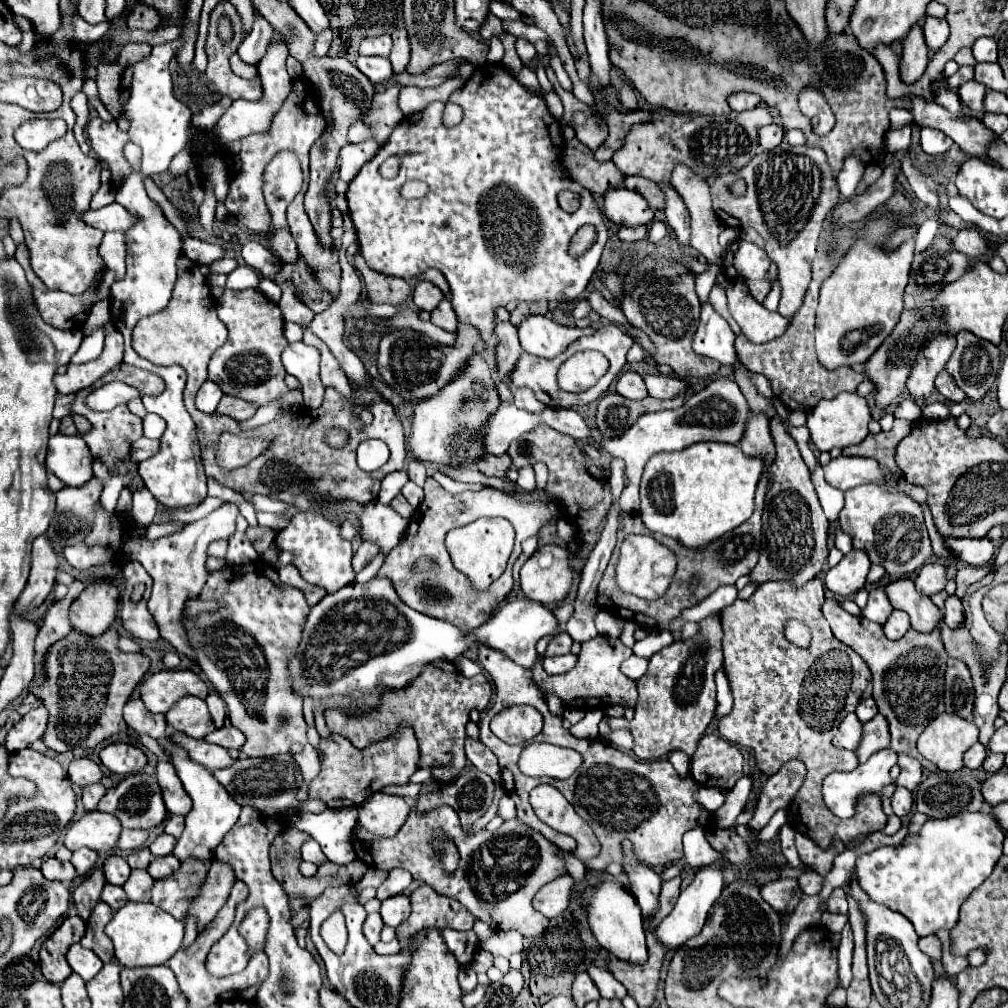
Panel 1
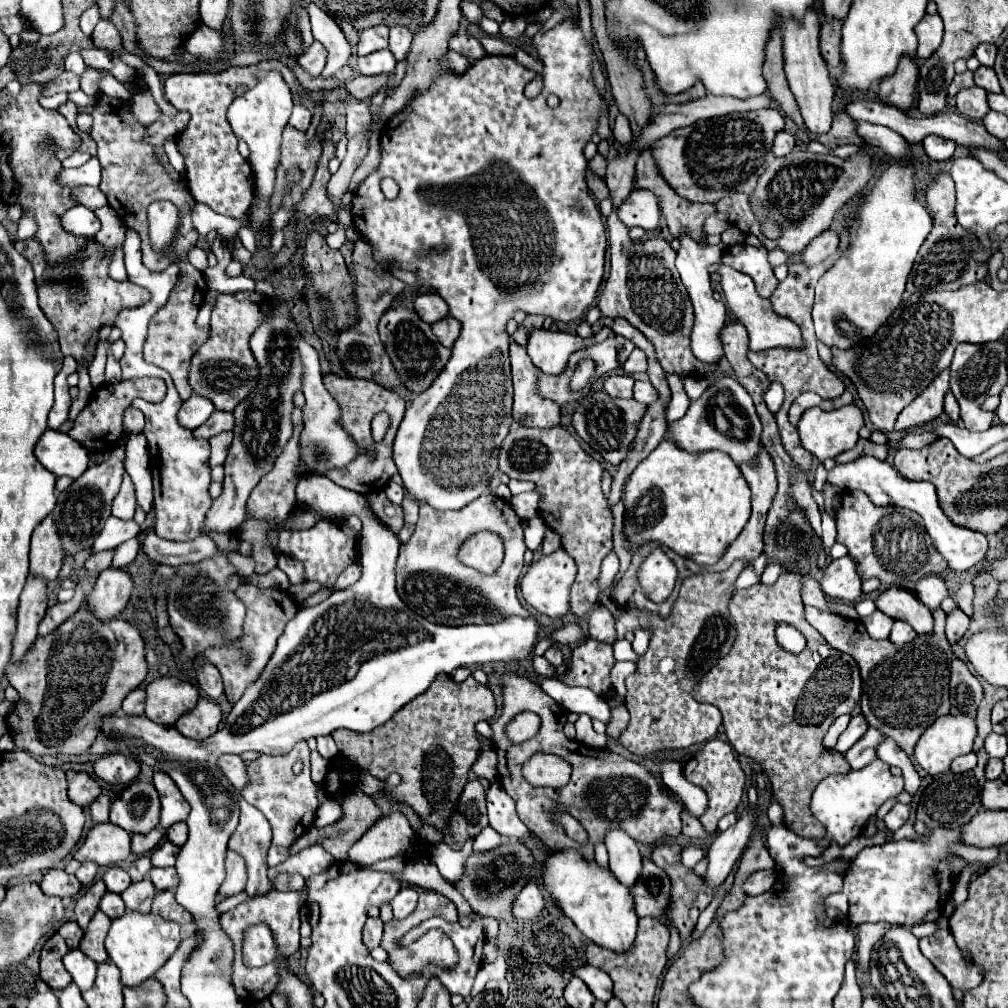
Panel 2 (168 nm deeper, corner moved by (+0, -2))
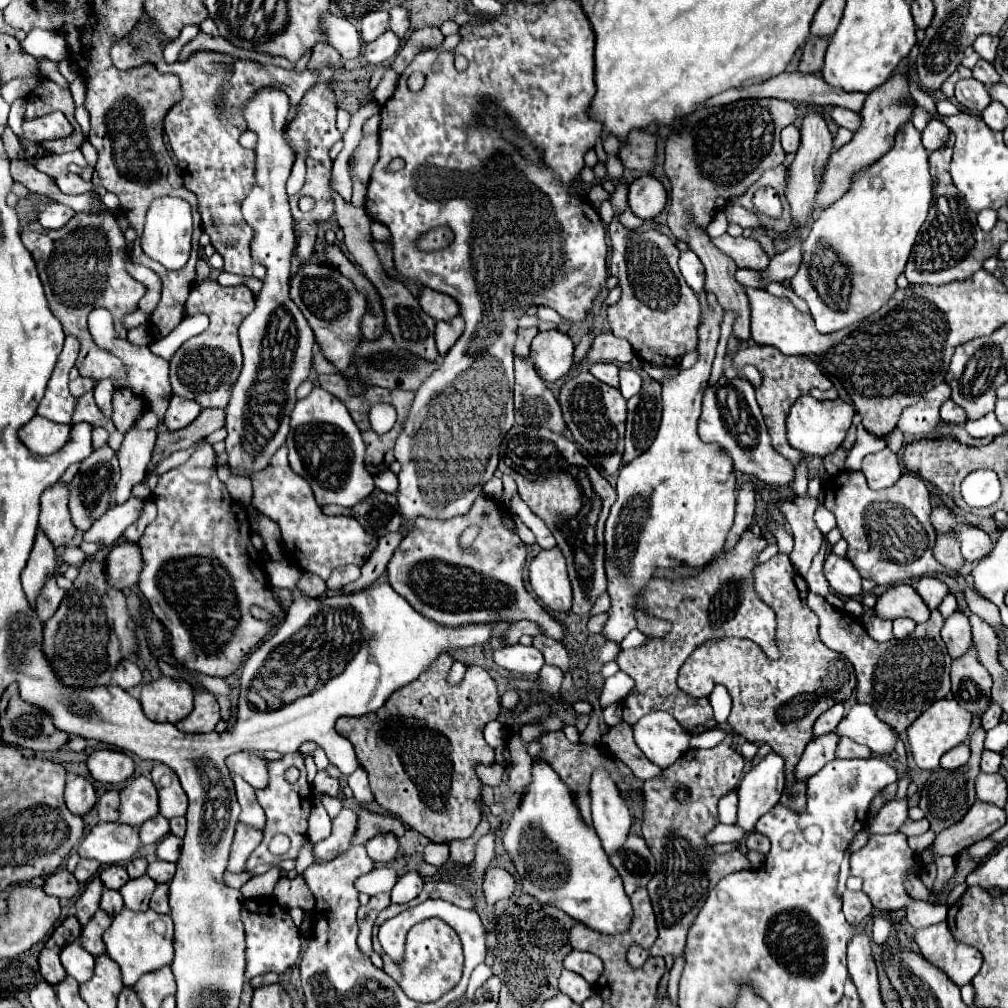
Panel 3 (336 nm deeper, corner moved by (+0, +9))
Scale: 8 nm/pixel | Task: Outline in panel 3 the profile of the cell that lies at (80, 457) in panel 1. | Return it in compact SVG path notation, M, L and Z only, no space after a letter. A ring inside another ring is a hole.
M36 415L20 429L20 441L36 455L52 455L60 451L70 437L72 425L62 425Z

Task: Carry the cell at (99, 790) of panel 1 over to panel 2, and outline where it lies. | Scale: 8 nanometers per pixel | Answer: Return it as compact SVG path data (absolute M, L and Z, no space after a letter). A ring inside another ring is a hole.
M100 794L100 796L92 802L90 812L92 812L94 824L104 824L104 822L108 822L108 814L110 814L110 798L104 796L104 794Z

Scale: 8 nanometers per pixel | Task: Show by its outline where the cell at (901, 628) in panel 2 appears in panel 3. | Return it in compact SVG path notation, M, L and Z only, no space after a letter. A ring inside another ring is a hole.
M894 619L894 637L904 639L914 631L916 623L912 619Z

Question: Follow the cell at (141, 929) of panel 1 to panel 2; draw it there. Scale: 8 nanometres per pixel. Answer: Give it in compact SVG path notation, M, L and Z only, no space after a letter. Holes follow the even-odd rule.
M126 910L124 916L116 918L106 936L106 952L110 960L120 968L122 984L130 988L152 978L156 970L162 968L164 962L176 952L178 946L180 946L180 926L176 922L168 922L156 914L140 914L132 910Z

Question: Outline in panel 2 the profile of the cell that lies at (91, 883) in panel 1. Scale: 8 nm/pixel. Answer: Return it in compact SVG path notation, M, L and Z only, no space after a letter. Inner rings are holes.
M98 880L98 882L94 882L94 884L86 890L84 896L80 896L80 898L76 900L74 912L76 912L76 922L78 922L78 926L80 926L82 930L86 930L90 918L92 918L94 912L98 910L98 904L100 904L104 892L106 892L106 884L104 884L102 880Z

